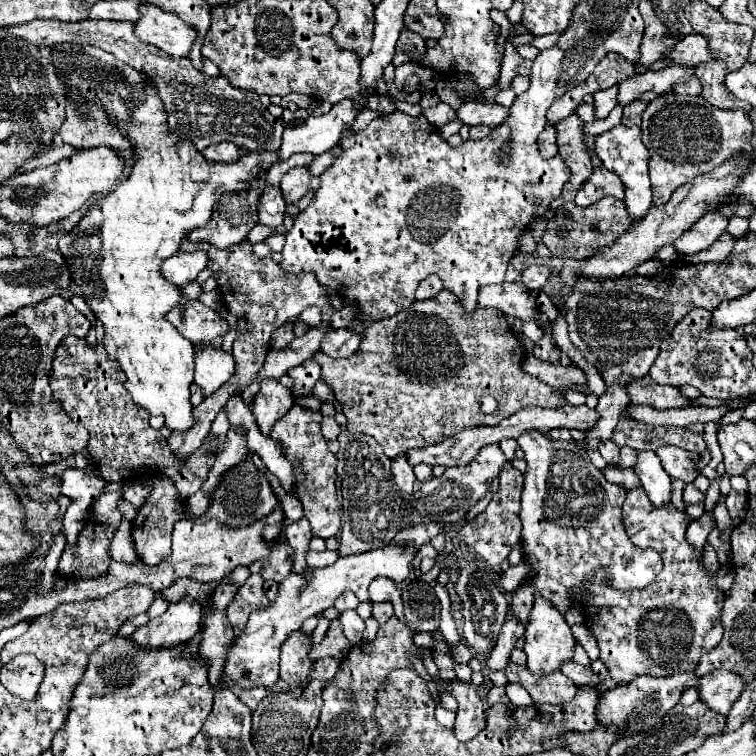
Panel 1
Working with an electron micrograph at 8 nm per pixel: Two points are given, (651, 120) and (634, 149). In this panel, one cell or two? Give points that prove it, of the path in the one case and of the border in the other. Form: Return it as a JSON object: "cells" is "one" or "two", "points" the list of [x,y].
{"cells":"two","points":[[641,128],[642,141],[644,142],[644,145],[649,149],[650,152],[649,178],[651,179],[653,206]]}

